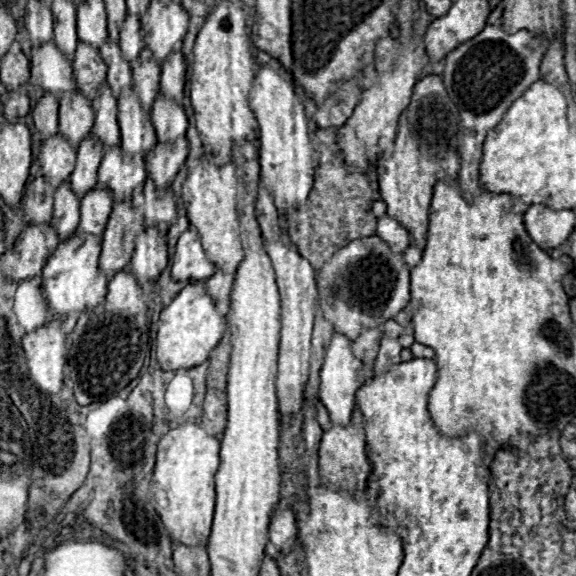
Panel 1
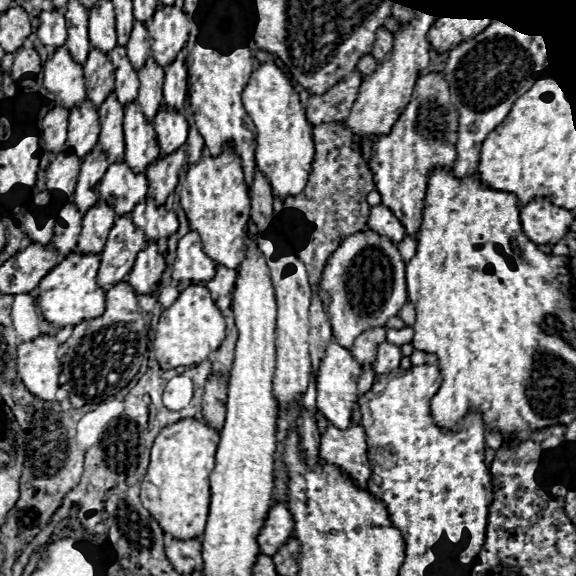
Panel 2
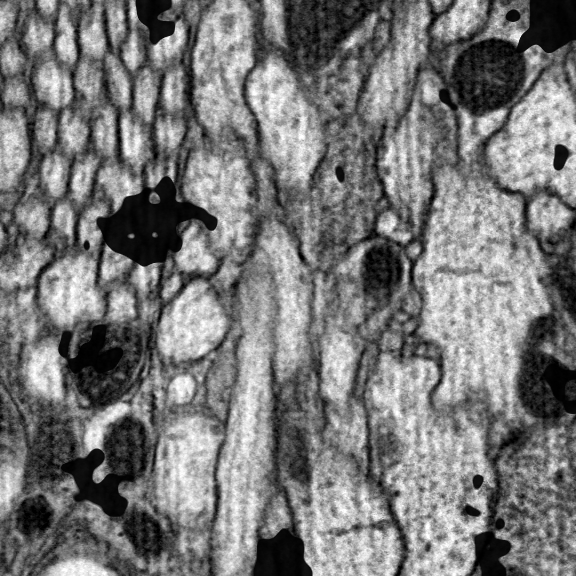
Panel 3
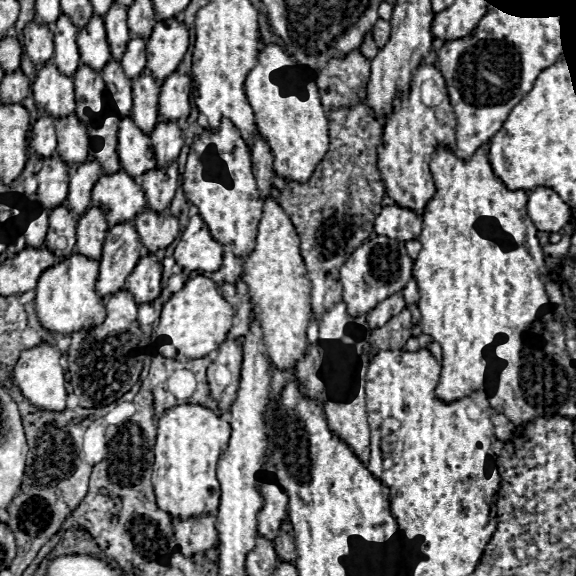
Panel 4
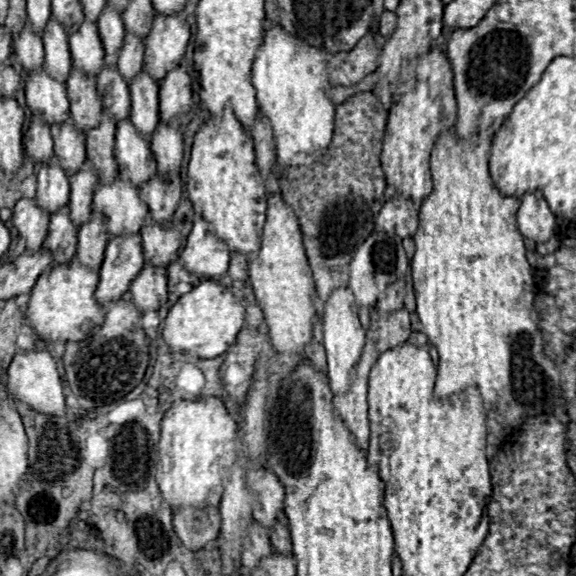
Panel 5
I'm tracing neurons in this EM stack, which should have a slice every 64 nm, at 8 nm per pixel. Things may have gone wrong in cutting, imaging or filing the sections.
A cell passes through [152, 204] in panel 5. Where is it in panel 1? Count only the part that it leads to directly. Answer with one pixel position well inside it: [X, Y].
[166, 160]

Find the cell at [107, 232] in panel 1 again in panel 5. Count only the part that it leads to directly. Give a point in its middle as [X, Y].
[125, 261]

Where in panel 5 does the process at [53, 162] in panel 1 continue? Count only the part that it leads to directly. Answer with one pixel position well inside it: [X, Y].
[53, 184]

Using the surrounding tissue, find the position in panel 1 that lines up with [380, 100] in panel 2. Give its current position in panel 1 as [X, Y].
[382, 101]

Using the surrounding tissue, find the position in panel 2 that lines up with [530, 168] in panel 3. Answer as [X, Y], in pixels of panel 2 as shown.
[528, 168]

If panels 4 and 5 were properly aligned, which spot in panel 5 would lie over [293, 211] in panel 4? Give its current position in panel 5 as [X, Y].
[296, 212]

